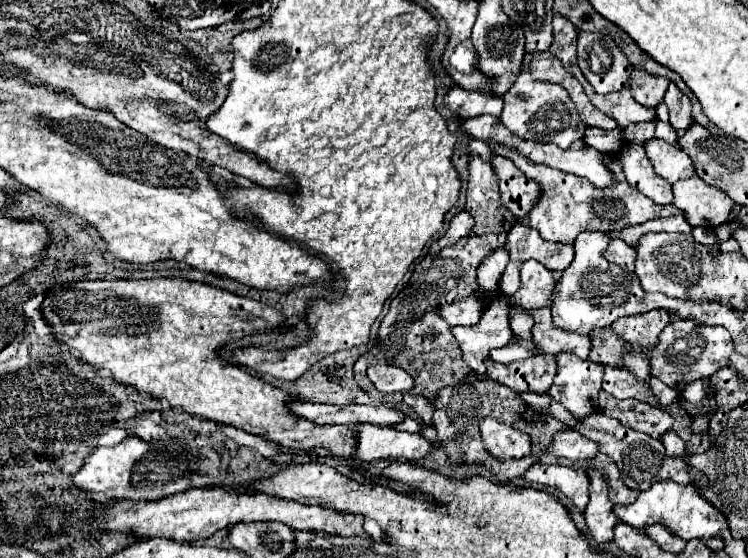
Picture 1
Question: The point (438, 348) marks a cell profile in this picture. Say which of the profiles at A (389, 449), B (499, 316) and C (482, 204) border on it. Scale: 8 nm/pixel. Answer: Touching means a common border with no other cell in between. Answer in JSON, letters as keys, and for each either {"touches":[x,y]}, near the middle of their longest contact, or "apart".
{"A":"apart","B":{"touches":[460,349]},"C":{"touches":[484,239]}}

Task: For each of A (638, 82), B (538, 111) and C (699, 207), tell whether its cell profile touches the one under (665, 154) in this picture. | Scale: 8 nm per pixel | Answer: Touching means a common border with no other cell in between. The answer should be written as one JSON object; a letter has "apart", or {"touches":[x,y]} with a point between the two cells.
{"A":"apart","B":"apart","C":{"touches":[683,179]}}

